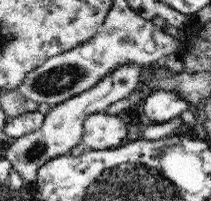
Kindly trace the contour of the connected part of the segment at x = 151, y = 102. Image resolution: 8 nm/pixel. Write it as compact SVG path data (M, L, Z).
M155 90L144 101L143 111L152 121L165 122L189 109L189 102L169 90Z

